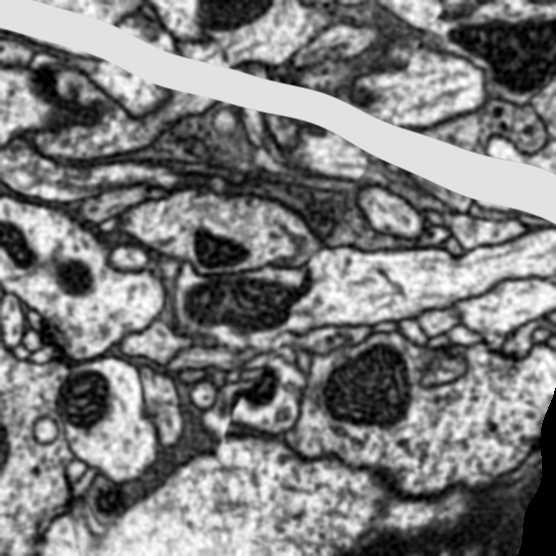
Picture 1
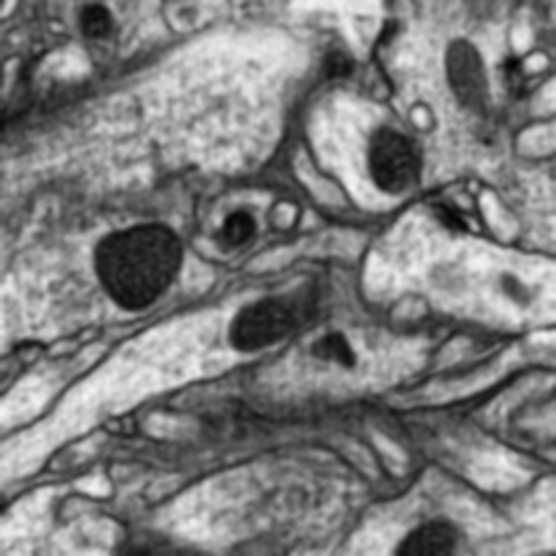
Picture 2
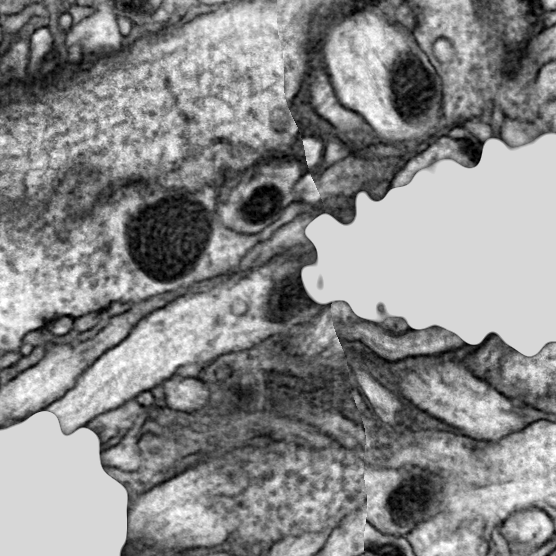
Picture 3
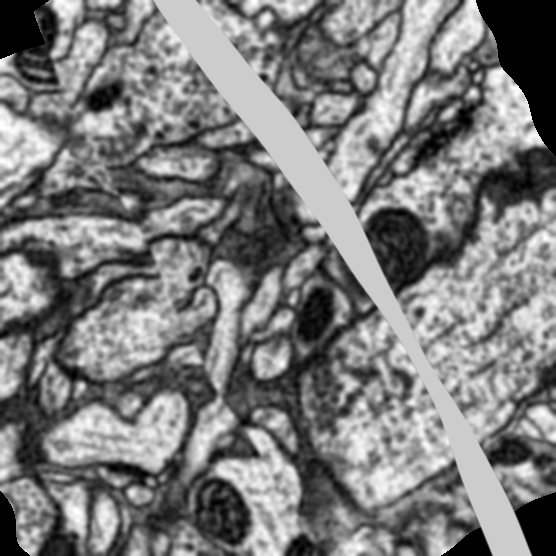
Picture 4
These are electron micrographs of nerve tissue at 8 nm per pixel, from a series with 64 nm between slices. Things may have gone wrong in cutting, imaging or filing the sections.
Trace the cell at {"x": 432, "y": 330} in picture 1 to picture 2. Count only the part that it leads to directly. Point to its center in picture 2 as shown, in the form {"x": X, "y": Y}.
{"x": 89, "y": 354}

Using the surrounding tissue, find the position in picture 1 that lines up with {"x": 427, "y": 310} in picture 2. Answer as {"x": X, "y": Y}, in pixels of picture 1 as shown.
{"x": 106, "y": 258}

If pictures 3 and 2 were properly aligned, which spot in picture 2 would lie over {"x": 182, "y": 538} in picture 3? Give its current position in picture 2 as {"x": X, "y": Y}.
{"x": 186, "y": 553}

